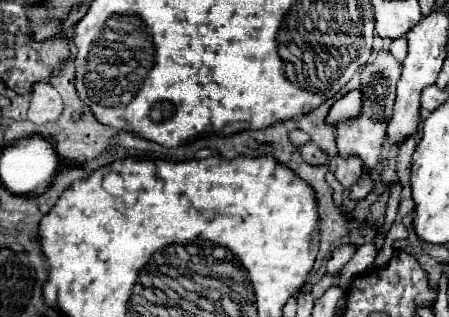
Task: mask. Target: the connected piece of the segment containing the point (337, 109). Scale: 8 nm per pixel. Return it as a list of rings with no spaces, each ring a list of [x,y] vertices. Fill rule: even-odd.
[[[350,90],[348,94],[344,94],[340,100],[336,100],[328,112],[326,124],[336,128],[338,122],[350,120],[350,118],[358,118],[358,114],[362,112],[362,92],[360,90]]]

